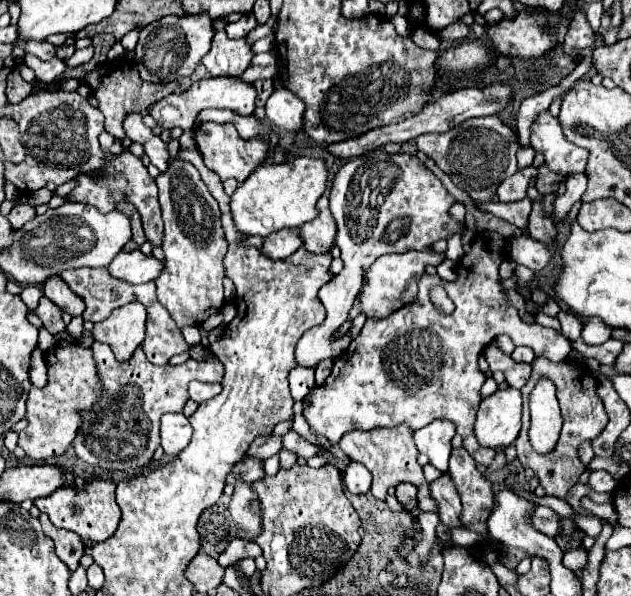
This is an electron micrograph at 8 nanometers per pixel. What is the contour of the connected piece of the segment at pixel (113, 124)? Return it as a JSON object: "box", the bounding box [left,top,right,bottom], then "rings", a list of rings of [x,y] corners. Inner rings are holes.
{"box":[81,62,177,139],"rings":[[[119,62],[119,64],[105,64],[99,66],[97,70],[93,70],[91,74],[87,74],[81,84],[87,84],[93,92],[93,96],[99,100],[99,110],[103,112],[104,128],[113,136],[124,139],[126,137],[123,128],[123,121],[127,114],[131,112],[143,112],[143,108],[151,108],[153,102],[163,100],[165,96],[173,94],[177,88],[177,82],[167,82],[167,84],[151,84],[151,82],[143,82],[139,78],[137,66],[133,62]]]}

